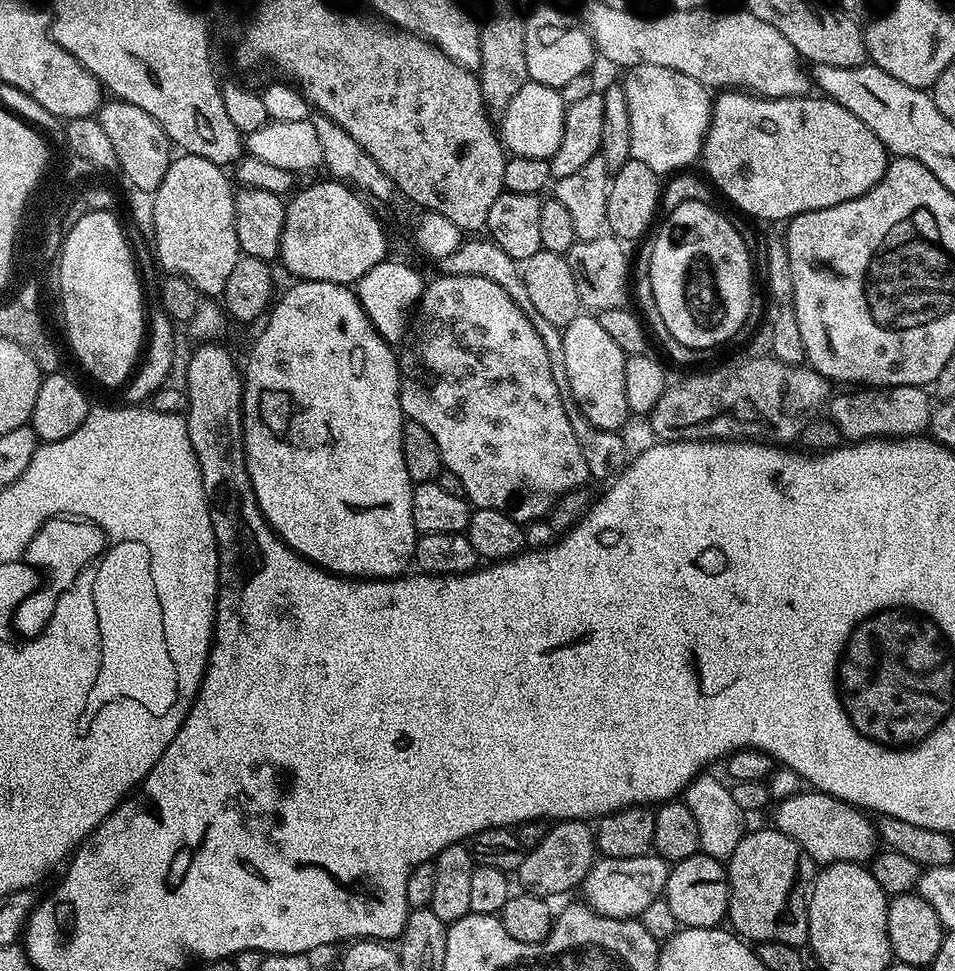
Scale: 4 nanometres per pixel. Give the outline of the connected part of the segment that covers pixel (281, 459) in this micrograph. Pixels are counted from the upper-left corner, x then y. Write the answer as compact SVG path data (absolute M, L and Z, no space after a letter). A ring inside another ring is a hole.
M300 280L292 282L284 293L279 293L278 299L271 305L267 313L266 321L268 325L260 332L260 337L252 344L252 353L248 356L248 369L245 367L242 372L242 383L244 395L242 397L242 419L244 421L244 456L248 459L248 473L252 489L256 495L256 504L262 510L262 514L267 518L268 525L275 530L276 535L283 540L284 545L298 553L304 560L309 560L317 568L323 568L325 572L331 572L333 576L345 578L363 578L365 580L390 580L398 576L405 575L407 564L413 563L416 555L416 537L418 535L414 526L414 514L412 513L412 489L414 487L410 474L406 474L406 462L402 462L402 430L406 419L402 406L400 405L400 365L397 353L393 345L387 344L378 333L376 327L370 322L368 315L362 310L360 300L355 291L347 284L335 284L334 282L322 282L321 280Z

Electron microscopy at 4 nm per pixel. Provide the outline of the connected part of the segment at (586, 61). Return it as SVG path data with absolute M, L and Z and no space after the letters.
M536 8L527 13L524 21L526 30L526 70L533 84L545 84L563 89L564 84L576 80L592 64L594 49L592 40L583 23L571 20L564 12L552 8Z

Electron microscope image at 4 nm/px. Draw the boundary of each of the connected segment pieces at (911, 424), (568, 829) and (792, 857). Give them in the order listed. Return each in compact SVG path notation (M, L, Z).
M915 384L906 386L894 386L893 388L878 388L875 386L864 386L859 390L844 390L844 393L833 395L826 405L827 415L836 424L841 437L845 441L855 442L858 440L871 440L873 438L903 438L905 436L920 436L929 427L933 401L928 401L928 396L923 387Z
M562 820L549 827L546 838L542 838L536 848L525 851L518 879L524 883L525 893L545 898L560 896L571 888L579 889L583 885L597 856L593 825L583 820Z
M775 826L768 828L760 828L757 832L748 830L738 842L737 848L726 860L726 871L728 873L728 914L727 923L730 925L731 931L737 936L748 942L786 942L787 944L795 944L804 946L808 943L808 894L812 891L812 881L814 879L814 865L809 856L806 856L803 850L798 846L798 842L794 842L786 834L782 834Z

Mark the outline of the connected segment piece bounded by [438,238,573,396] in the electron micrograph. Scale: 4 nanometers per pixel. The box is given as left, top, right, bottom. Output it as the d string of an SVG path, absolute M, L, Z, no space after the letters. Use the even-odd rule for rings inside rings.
M470 238L463 243L448 257L441 259L438 266L445 275L454 276L478 276L488 278L492 282L502 286L514 303L527 314L528 320L534 326L535 332L542 338L542 344L546 347L547 358L550 361L550 372L553 375L554 386L558 389L558 396L568 396L568 392L573 392L570 385L570 378L566 371L566 354L563 353L562 342L563 331L544 319L538 310L531 305L530 298L527 296L523 273L517 261L510 258L501 247L498 247L491 239L476 240L480 238Z

